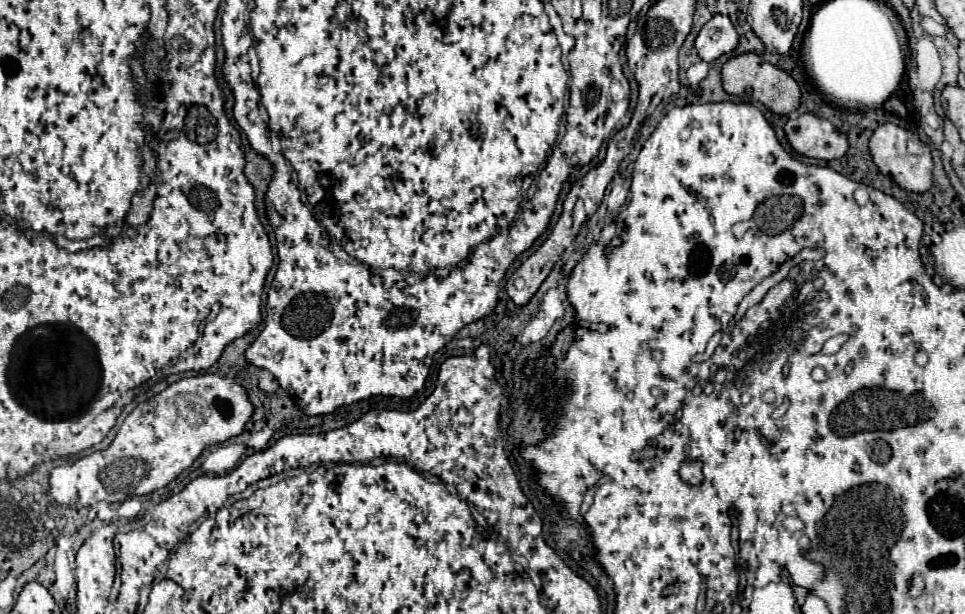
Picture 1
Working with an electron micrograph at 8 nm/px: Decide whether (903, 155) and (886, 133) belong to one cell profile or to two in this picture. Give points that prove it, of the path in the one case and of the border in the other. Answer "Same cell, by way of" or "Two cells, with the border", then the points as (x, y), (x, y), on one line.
Same cell, by way of (895, 154)

